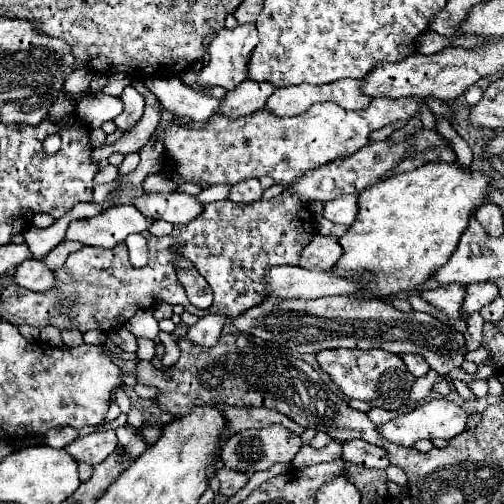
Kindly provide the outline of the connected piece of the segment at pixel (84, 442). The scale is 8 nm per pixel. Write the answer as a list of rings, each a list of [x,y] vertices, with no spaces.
[[[113,430],[107,432],[93,432],[83,438],[75,438],[71,444],[67,444],[67,452],[77,458],[79,462],[87,462],[91,466],[101,464],[109,454],[117,448],[117,436]]]

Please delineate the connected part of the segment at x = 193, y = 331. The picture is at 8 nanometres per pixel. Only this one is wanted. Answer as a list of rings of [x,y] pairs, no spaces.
[[[219,314],[203,316],[203,318],[199,318],[197,324],[189,326],[187,340],[193,344],[199,344],[199,346],[215,346],[221,336],[223,324],[225,324],[225,316],[219,316]]]

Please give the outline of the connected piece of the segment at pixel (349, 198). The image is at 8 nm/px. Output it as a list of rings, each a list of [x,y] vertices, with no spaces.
[[[347,194],[347,196],[339,196],[331,202],[325,202],[323,216],[327,220],[331,220],[333,224],[351,226],[355,222],[355,216],[357,216],[357,196]]]

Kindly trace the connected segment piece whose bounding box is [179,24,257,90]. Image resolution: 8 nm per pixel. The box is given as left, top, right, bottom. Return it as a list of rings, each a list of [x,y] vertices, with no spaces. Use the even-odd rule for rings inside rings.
[[[243,24],[243,26],[237,26],[233,30],[219,30],[217,36],[213,38],[211,46],[209,46],[209,64],[199,72],[191,72],[191,74],[185,74],[181,72],[179,78],[185,82],[185,84],[197,84],[201,88],[211,88],[211,86],[221,86],[225,90],[235,90],[243,80],[247,80],[247,64],[249,64],[249,58],[251,58],[251,52],[253,48],[257,46],[257,30],[255,30],[255,24]]]

